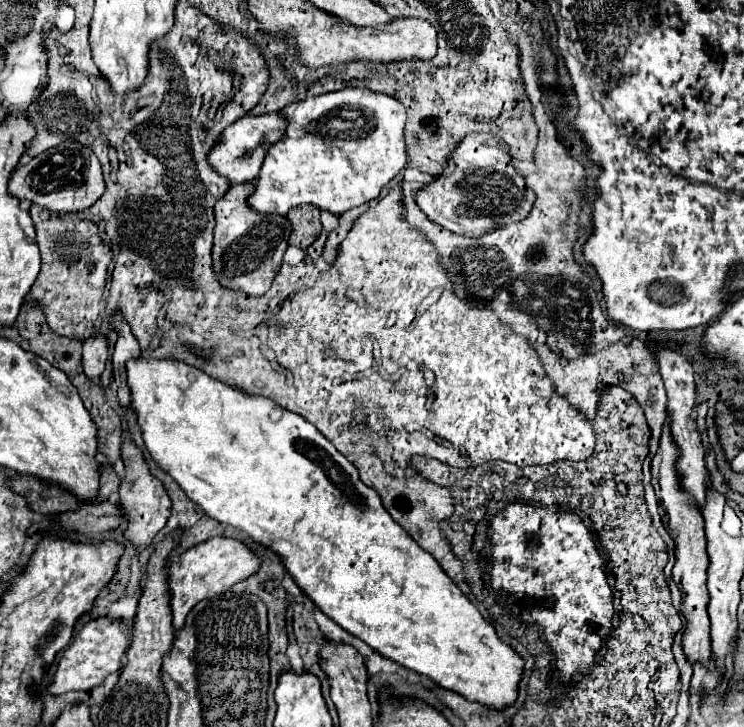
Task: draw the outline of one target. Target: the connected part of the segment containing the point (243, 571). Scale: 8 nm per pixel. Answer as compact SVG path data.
M210 538L196 548L186 550L180 558L176 558L168 566L168 588L170 588L170 610L172 610L172 626L174 630L182 630L186 616L190 610L206 600L226 592L240 580L252 576L260 566L260 560L238 540L232 538Z

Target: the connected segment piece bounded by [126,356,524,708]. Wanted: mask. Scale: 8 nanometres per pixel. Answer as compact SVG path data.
M140 356L140 358L134 358L134 360L126 362L126 372L128 372L128 386L130 386L130 392L132 392L130 394L130 406L138 416L138 426L142 430L142 440L144 440L152 460L158 466L162 466L162 470L168 476L172 476L180 484L180 488L186 492L186 496L190 500L194 500L210 518L216 518L218 522L226 522L230 526L236 526L242 532L246 532L254 542L272 548L272 552L282 560L288 574L294 578L294 582L312 600L312 604L318 610L322 610L328 618L332 618L346 632L350 632L352 636L366 642L380 656L390 658L390 660L398 662L400 666L404 666L408 670L414 670L418 674L428 676L438 686L454 690L454 692L466 696L470 702L480 702L480 704L490 706L490 708L506 708L516 700L518 682L520 682L522 668L524 668L522 658L508 644L504 644L496 636L494 628L480 616L476 606L460 592L460 588L446 576L446 572L440 568L440 564L426 550L422 550L406 534L404 528L400 528L390 518L390 514L382 506L382 500L380 500L378 492L374 492L366 484L362 484L362 480L358 476L358 468L352 462L348 462L346 456L342 456L324 438L324 434L314 428L314 424L310 424L306 418L298 416L298 414L294 414L290 410L284 410L280 404L276 404L274 400L270 400L266 396L248 394L242 388L230 386L230 384L226 384L226 382L222 382L218 378L212 378L206 372L202 372L202 370L182 362L182 360L176 360L176 358L154 360L154 358L142 358Z

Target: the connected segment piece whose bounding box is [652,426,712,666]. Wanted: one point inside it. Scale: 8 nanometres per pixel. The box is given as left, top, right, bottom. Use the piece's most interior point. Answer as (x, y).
(681, 516)

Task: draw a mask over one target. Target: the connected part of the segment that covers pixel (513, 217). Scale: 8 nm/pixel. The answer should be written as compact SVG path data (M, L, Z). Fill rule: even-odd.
M468 132L450 158L446 168L424 188L416 190L418 208L436 224L462 236L484 236L510 222L522 220L534 204L534 192L510 164L508 146L492 134Z

